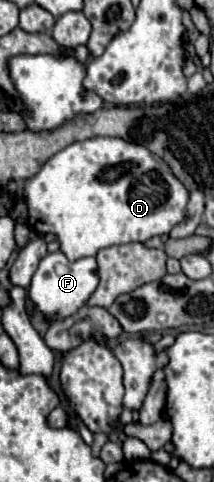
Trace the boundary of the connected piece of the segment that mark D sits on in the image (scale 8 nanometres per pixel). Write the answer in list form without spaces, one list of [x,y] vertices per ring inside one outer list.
[[[90,138],[74,142],[52,156],[34,178],[24,182],[30,228],[38,232],[54,232],[60,242],[60,252],[68,260],[96,256],[98,250],[114,244],[144,242],[152,236],[168,234],[176,224],[186,220],[188,196],[190,192],[186,186],[170,172],[170,166],[160,156],[154,156],[154,152],[142,144],[126,142],[122,138]]]

